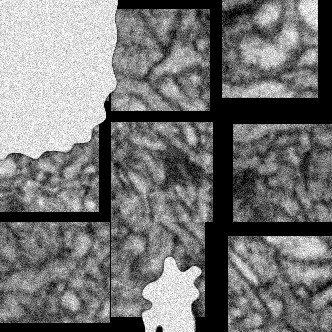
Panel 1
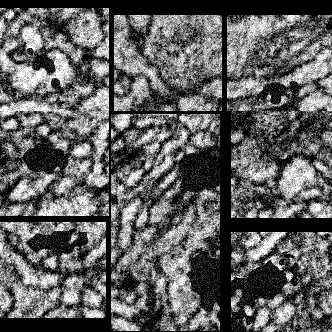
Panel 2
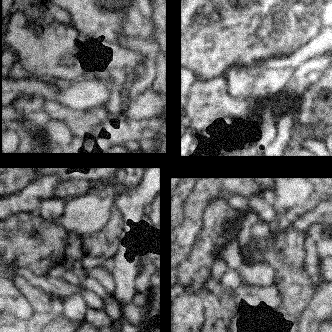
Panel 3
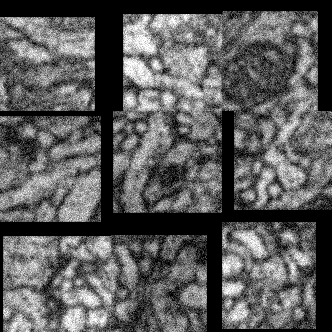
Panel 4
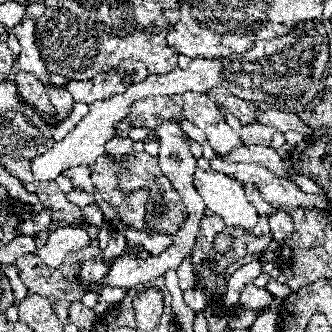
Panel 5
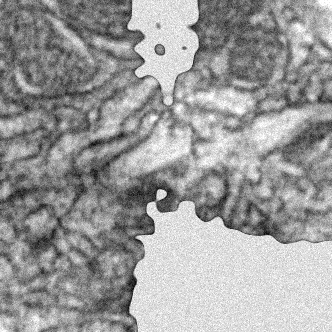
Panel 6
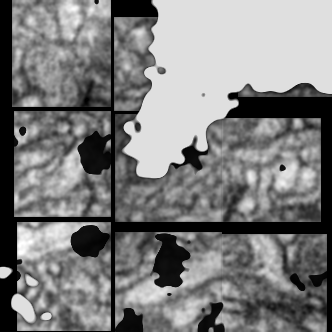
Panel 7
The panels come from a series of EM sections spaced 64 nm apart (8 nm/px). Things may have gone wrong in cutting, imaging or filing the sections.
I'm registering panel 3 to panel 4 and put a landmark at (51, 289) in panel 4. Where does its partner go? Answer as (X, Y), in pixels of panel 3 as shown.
(48, 280)

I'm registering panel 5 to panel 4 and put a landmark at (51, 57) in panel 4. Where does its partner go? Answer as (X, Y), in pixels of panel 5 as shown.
(255, 53)

